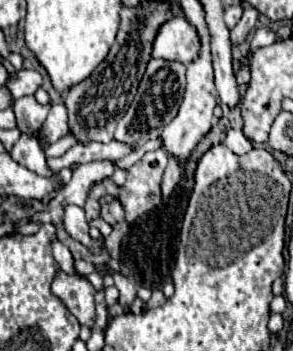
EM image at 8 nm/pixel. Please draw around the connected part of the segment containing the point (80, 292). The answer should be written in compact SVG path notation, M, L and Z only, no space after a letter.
M64 272L56 274L56 280L52 282L52 292L64 300L68 310L78 318L80 324L92 328L96 320L94 312L94 286L78 276L68 276Z

